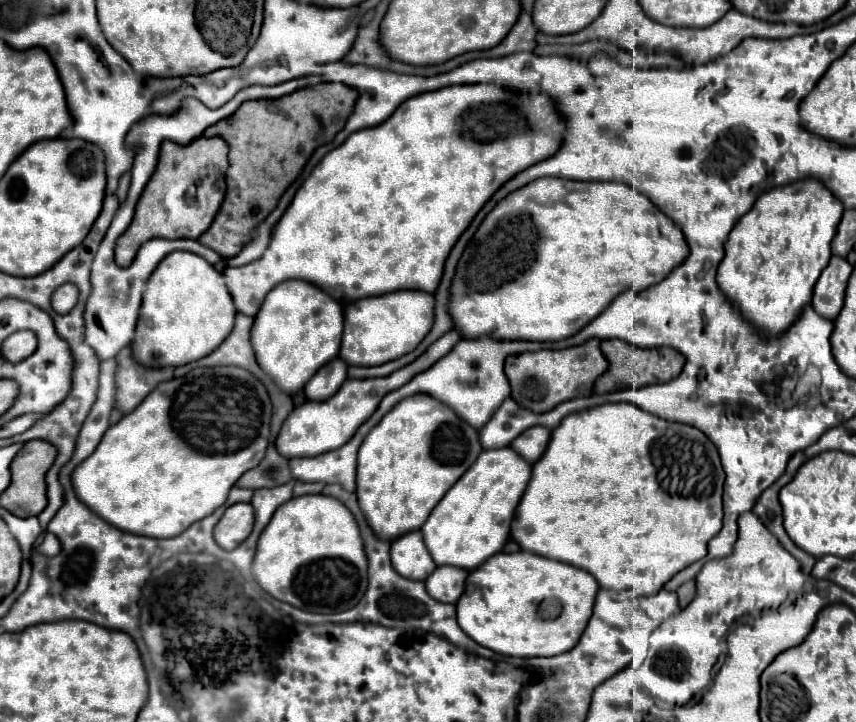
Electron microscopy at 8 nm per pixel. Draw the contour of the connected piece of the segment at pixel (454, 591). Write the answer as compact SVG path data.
M437 566L435 572L425 580L427 592L447 604L455 604L463 594L467 570L453 570L453 566Z

